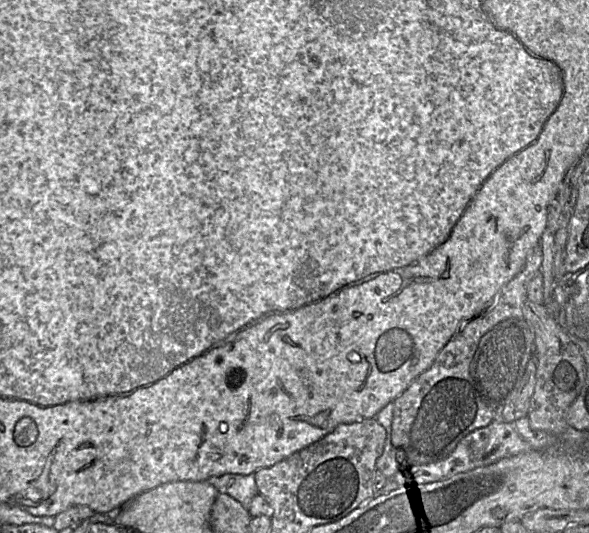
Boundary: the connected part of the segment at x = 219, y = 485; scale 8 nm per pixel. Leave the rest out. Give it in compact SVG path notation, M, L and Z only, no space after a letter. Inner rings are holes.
M225 474L211 477L207 482L219 493L227 494L241 503L245 509L249 508L252 499L259 494L254 474Z

